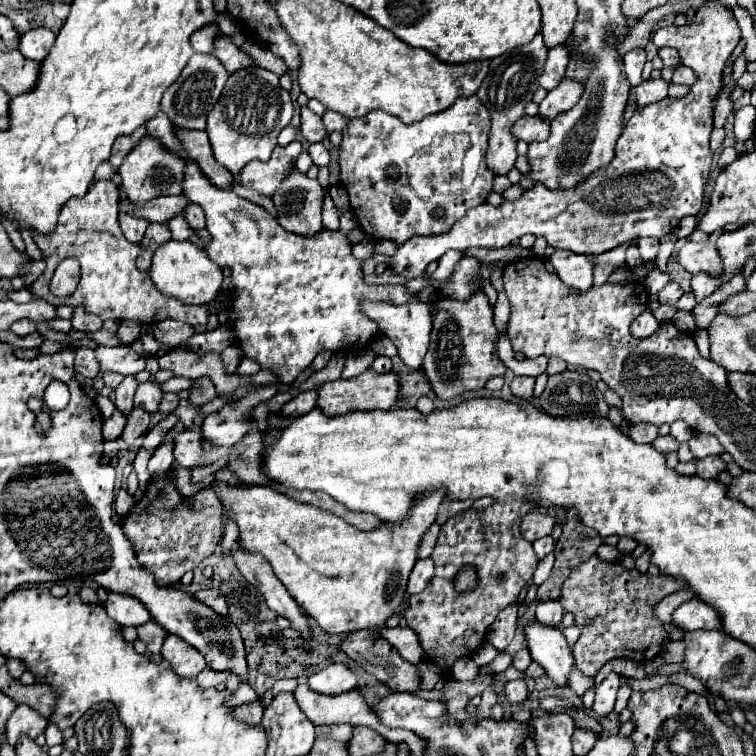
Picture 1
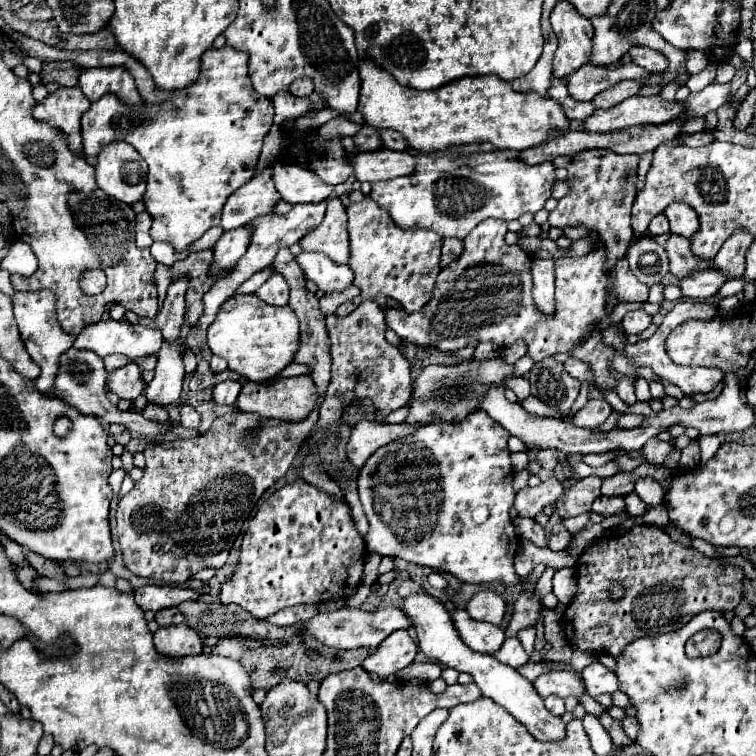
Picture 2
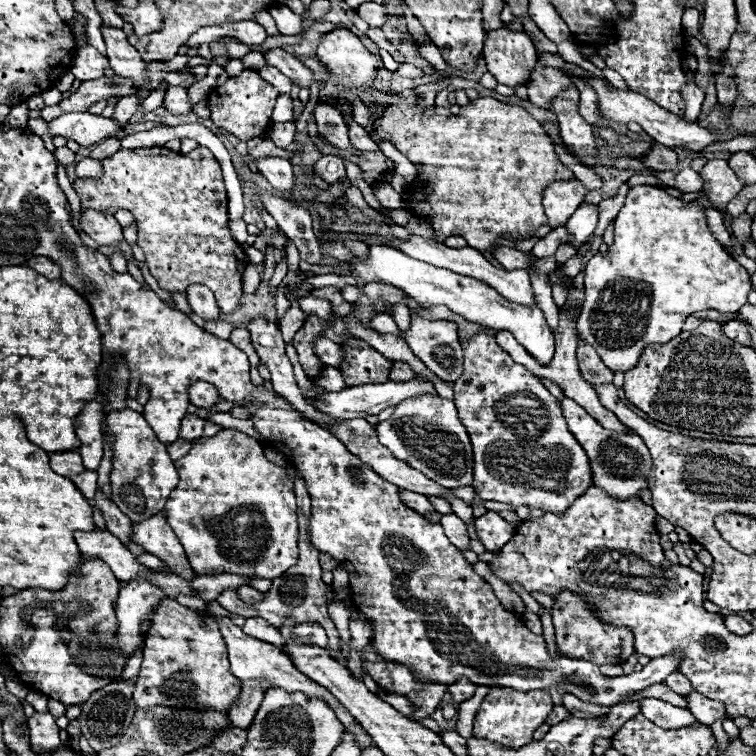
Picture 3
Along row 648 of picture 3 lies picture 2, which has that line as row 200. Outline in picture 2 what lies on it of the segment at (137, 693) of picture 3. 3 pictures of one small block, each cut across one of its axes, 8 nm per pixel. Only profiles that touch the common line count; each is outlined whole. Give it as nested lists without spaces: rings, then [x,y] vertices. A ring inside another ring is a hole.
[[[230,46],[220,50],[210,48],[202,56],[202,78],[190,88],[174,90],[174,96],[168,102],[158,106],[146,102],[140,102],[140,106],[128,106],[116,94],[106,94],[92,102],[90,110],[82,116],[84,154],[92,162],[104,144],[114,140],[132,144],[148,162],[148,186],[142,200],[154,220],[152,238],[172,242],[176,250],[186,250],[206,230],[220,224],[226,198],[252,180],[264,138],[272,128],[272,116],[274,106],[270,98],[258,94],[248,76],[248,54]]]

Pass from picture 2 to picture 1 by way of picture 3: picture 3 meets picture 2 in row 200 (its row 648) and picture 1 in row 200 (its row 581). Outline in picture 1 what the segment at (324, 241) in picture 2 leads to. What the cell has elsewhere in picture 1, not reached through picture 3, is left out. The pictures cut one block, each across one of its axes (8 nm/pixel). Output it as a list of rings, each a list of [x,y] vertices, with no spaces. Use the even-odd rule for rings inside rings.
[[[294,170],[274,194],[274,206],[278,210],[278,222],[284,230],[312,236],[322,230],[322,198],[324,190],[318,180],[310,180],[306,174]]]

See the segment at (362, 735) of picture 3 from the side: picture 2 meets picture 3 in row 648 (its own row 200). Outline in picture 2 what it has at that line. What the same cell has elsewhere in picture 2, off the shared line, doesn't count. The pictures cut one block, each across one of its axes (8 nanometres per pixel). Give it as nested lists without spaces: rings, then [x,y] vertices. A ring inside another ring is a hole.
[[[272,166],[264,170],[264,174],[256,174],[246,186],[238,188],[226,202],[222,212],[220,226],[224,230],[234,230],[238,226],[248,224],[258,216],[266,216],[274,212],[274,206],[282,200],[272,180]]]

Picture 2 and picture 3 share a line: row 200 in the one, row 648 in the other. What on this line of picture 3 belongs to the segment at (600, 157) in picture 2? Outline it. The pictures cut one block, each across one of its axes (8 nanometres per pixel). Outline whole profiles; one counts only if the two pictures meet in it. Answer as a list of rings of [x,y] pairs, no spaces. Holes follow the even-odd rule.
[[[568,590],[554,598],[552,620],[556,628],[558,650],[562,656],[584,658],[596,664],[622,664],[630,654],[634,654],[634,634],[628,628],[616,628],[600,622],[590,604]]]

